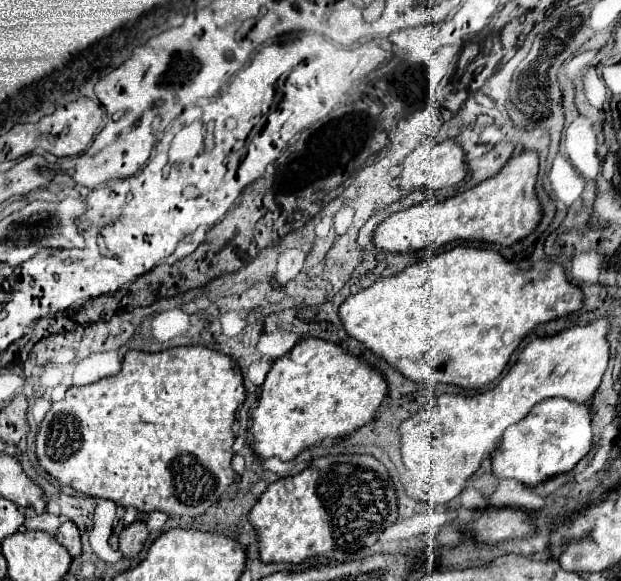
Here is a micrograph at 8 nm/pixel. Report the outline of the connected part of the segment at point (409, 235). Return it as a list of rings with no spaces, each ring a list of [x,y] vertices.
[[[523,151],[512,157],[500,172],[472,189],[433,205],[425,201],[405,211],[389,215],[375,231],[375,247],[389,253],[411,253],[429,245],[449,241],[483,241],[491,245],[513,245],[527,237],[543,219],[535,181],[539,173],[539,153]]]

